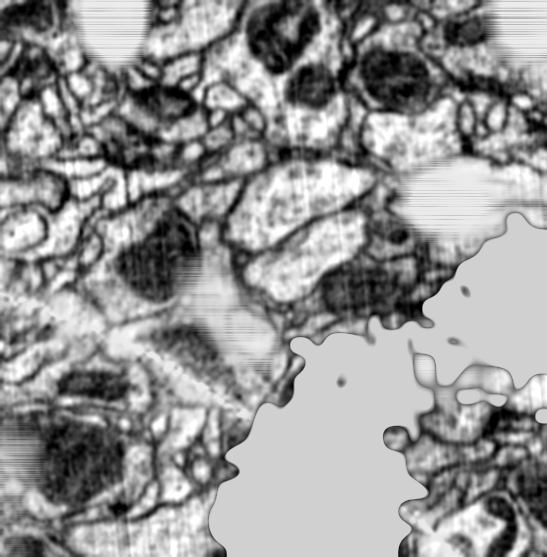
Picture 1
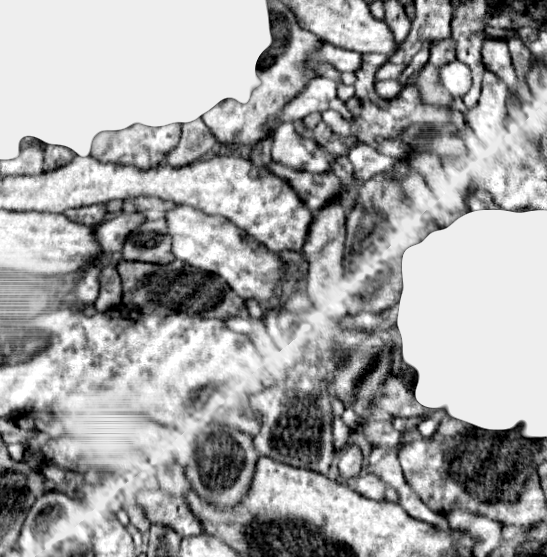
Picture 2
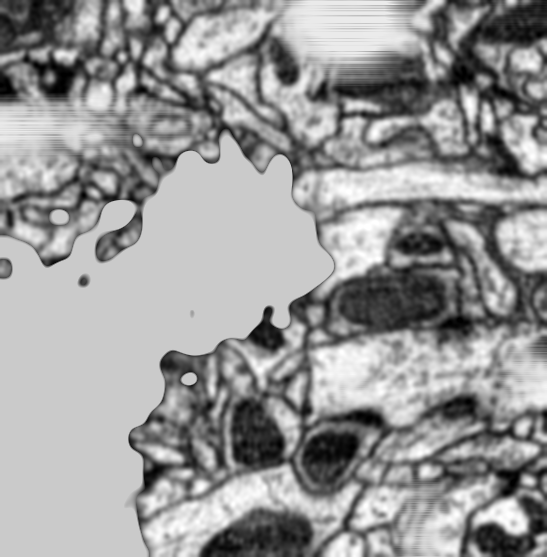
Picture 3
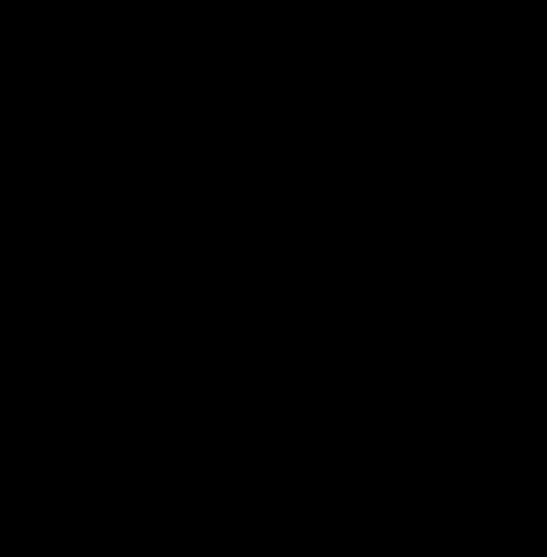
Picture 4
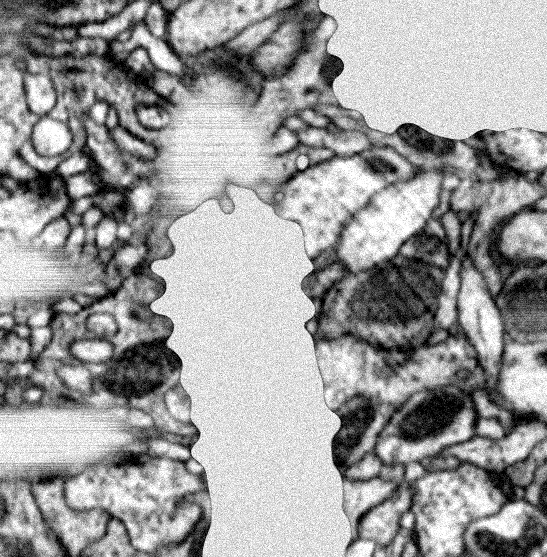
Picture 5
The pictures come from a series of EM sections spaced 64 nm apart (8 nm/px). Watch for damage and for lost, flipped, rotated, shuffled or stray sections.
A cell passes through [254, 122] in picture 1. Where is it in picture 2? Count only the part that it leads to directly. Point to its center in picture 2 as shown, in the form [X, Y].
[288, 148]

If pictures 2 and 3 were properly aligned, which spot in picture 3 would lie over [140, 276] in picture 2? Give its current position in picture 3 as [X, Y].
[431, 281]

